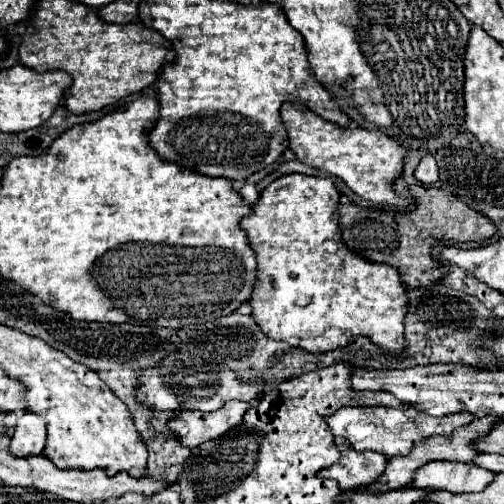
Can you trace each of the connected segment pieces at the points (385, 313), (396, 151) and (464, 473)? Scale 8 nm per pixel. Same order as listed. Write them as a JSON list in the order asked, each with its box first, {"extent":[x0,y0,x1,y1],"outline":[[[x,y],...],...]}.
[{"extent":[242,174,406,354],"outline":[[[304,174],[282,176],[262,192],[260,200],[252,206],[252,214],[242,220],[242,228],[246,230],[258,260],[258,280],[250,298],[252,316],[268,338],[288,342],[290,346],[304,348],[308,352],[328,352],[340,346],[348,346],[356,336],[366,336],[382,350],[398,354],[406,348],[406,286],[400,280],[398,270],[392,266],[372,264],[348,250],[348,246],[342,242],[342,232],[338,226],[338,202],[340,192],[332,178]]]},{"extent":[282,104,408,206],"outline":[[[284,104],[282,120],[288,128],[290,150],[298,156],[300,162],[330,172],[332,176],[342,178],[350,190],[354,190],[360,198],[378,202],[378,204],[394,204],[406,206],[408,202],[394,192],[394,182],[402,176],[408,148],[392,140],[380,130],[364,130],[364,128],[342,128],[334,122],[328,122],[314,114],[312,110],[296,104]]]},{"extent":[410,462,494,494],"outline":[[[428,462],[414,472],[410,482],[418,490],[446,490],[452,494],[468,494],[484,490],[492,480],[494,472],[482,470],[474,464],[462,462]]]}]

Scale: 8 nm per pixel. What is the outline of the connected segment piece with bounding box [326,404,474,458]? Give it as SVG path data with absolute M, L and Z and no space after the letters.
M398 406L398 408L340 408L336 414L328 416L326 422L330 426L330 432L334 436L342 436L346 438L354 450L364 452L364 450L374 450L380 452L384 456L402 456L408 454L416 442L420 442L422 438L430 438L434 434L442 434L442 436L450 436L454 428L458 426L466 426L474 420L472 414L448 414L448 416L440 416L434 418L426 412L414 410L414 406Z

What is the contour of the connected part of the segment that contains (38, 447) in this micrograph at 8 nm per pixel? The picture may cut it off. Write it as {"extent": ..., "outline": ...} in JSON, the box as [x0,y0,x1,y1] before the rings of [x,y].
{"extent":[10,412,46,456],"outline":[[[26,412],[18,418],[10,450],[14,456],[30,456],[30,454],[42,454],[46,446],[46,420]]]}

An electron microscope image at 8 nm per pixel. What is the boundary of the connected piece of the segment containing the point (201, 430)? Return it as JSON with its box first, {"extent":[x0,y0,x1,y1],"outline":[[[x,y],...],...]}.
{"extent":[168,402,250,448],"outline":[[[226,402],[224,408],[216,412],[180,412],[176,418],[168,422],[168,430],[188,448],[196,448],[210,438],[218,438],[226,434],[226,430],[238,426],[242,422],[244,412],[250,406],[246,402]]]}

